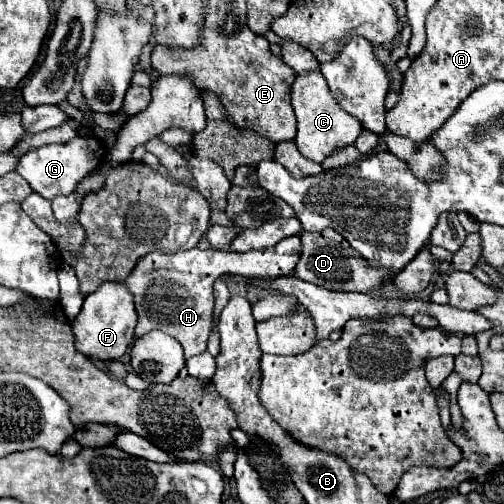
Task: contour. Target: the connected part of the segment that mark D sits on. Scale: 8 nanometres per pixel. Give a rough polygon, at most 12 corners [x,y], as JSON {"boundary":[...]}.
{"boundary":[[331,228],[301,232],[295,276],[343,292],[391,282]]}

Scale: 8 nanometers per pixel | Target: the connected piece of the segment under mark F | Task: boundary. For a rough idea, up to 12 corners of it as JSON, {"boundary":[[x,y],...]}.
{"boundary":[[105,282],[71,322],[75,348],[117,360],[133,342],[127,286]]}

